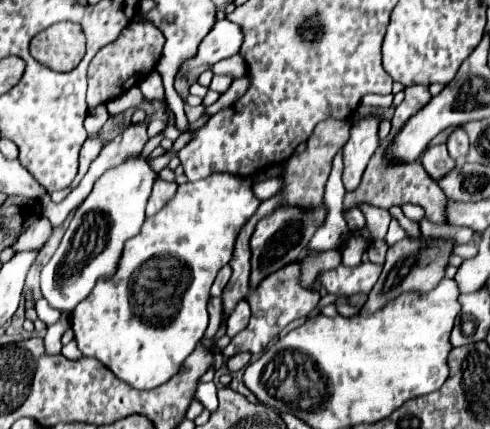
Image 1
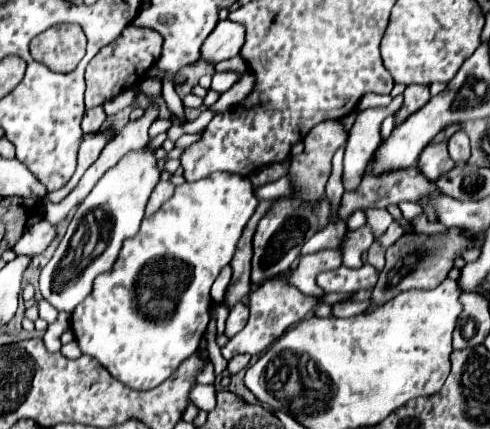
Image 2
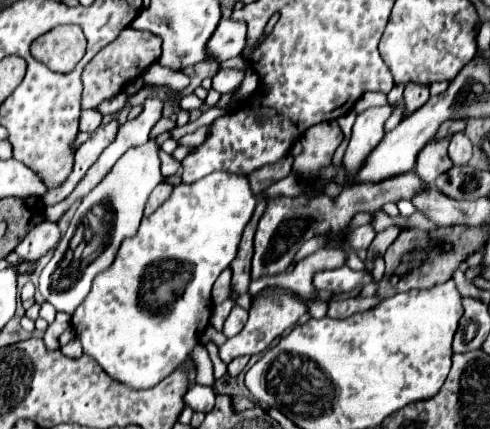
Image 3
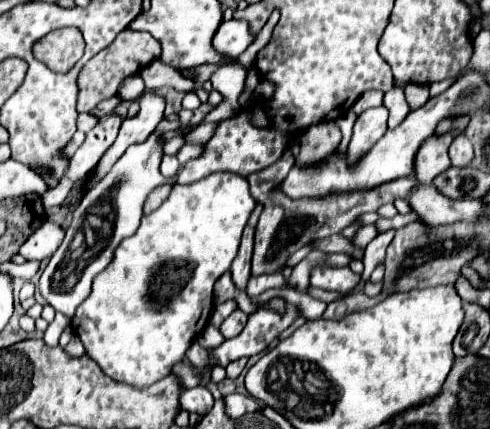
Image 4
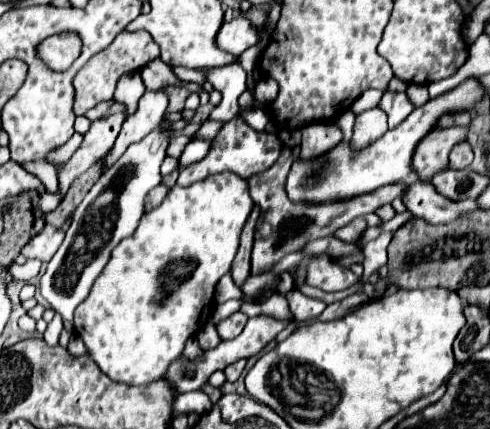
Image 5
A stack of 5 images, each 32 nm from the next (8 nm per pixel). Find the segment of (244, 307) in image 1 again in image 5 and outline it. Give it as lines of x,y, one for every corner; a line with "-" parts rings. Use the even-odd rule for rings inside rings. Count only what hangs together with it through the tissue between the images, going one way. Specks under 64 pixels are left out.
234,312
232,316
228,316
226,320
220,320
216,324
216,332
222,340
230,340
230,338
236,338
242,330
244,330
244,324
246,324
248,316
244,312

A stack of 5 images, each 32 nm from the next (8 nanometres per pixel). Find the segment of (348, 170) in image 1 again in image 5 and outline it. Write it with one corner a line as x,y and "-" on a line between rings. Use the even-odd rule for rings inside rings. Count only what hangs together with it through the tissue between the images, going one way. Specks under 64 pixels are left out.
370,108
366,112
360,112
356,116
354,124
354,136
352,136
352,148
360,150
368,146
370,142
378,140
388,130
386,114
380,108

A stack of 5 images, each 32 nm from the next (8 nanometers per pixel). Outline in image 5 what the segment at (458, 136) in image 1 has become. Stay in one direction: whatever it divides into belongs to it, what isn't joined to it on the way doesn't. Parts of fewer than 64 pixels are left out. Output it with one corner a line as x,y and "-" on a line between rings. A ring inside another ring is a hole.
460,142
454,146
454,150
450,152
450,164
448,168
452,170
464,170
470,168
472,164
472,148
468,142

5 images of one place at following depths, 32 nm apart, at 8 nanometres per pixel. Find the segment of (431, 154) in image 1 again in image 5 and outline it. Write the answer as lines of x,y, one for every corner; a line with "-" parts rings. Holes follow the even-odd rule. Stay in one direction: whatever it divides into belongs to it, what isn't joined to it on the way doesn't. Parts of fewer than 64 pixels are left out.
450,126
450,128
432,128
424,140
416,146
416,152
412,156
412,168
418,174
420,180
430,180
434,174
442,172
448,166
448,154
450,150
460,144
460,140
466,140
468,126

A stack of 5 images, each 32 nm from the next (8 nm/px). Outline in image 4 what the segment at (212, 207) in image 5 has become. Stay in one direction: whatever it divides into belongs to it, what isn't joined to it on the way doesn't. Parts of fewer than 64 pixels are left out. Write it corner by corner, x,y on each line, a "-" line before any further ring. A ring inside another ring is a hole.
216,172
188,186
174,184
164,204
142,216
136,234
120,242
112,262
96,276
90,296
76,308
72,318
72,328
82,340
86,354
100,364
104,374
116,382
144,388
168,376
172,366
184,360
190,342
204,330
212,314
214,282
230,270
242,228
254,206
246,178
232,172

